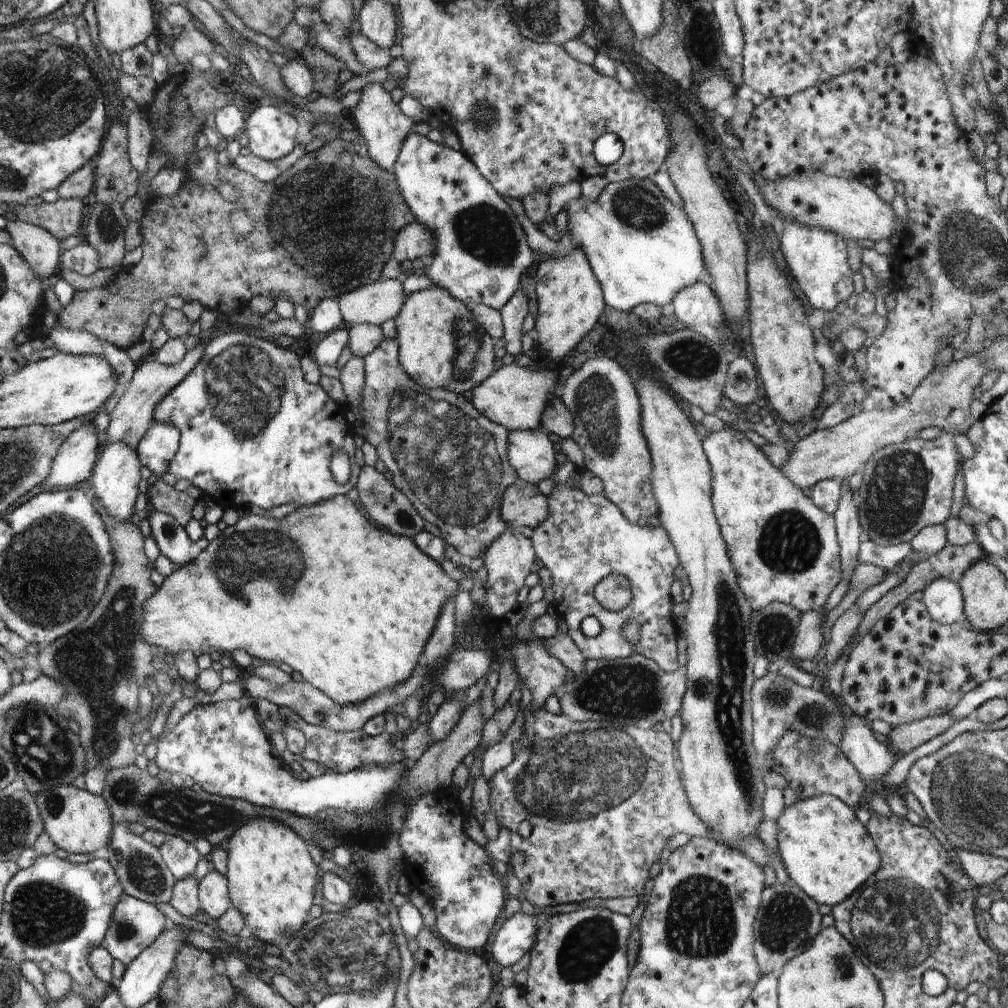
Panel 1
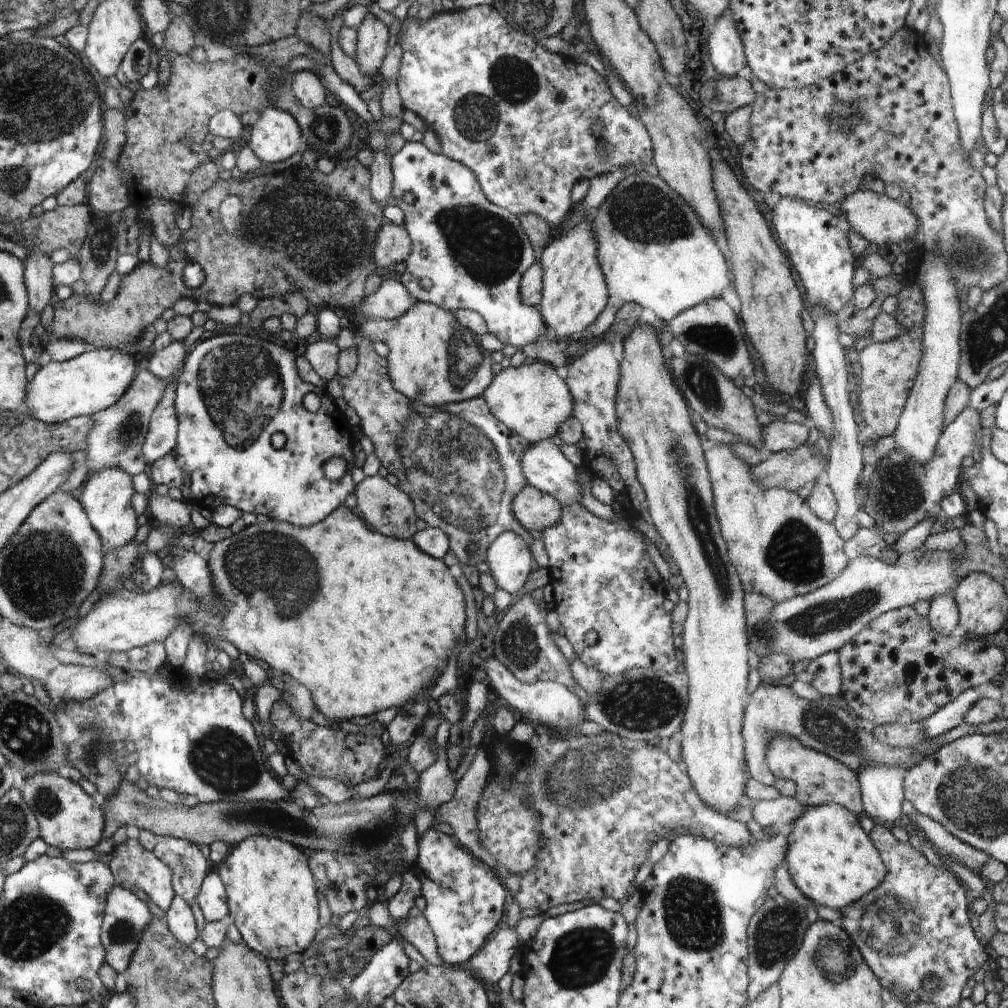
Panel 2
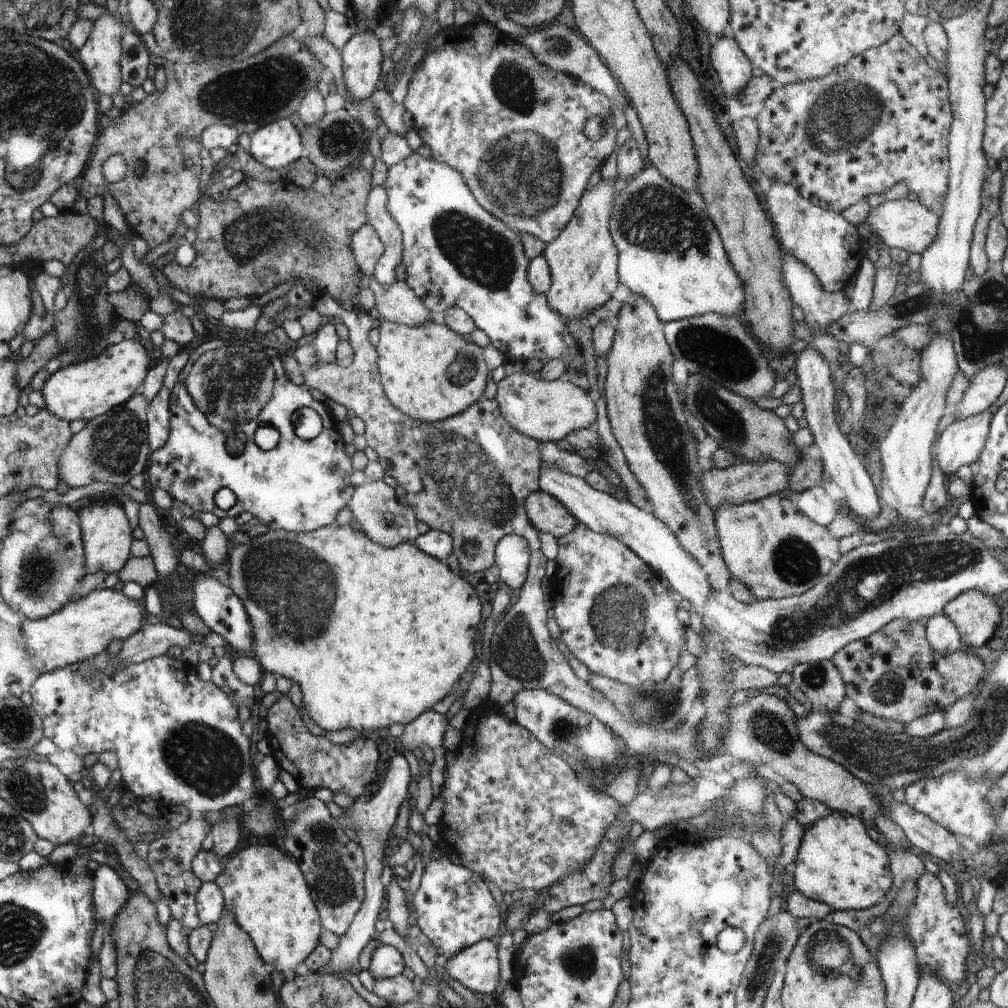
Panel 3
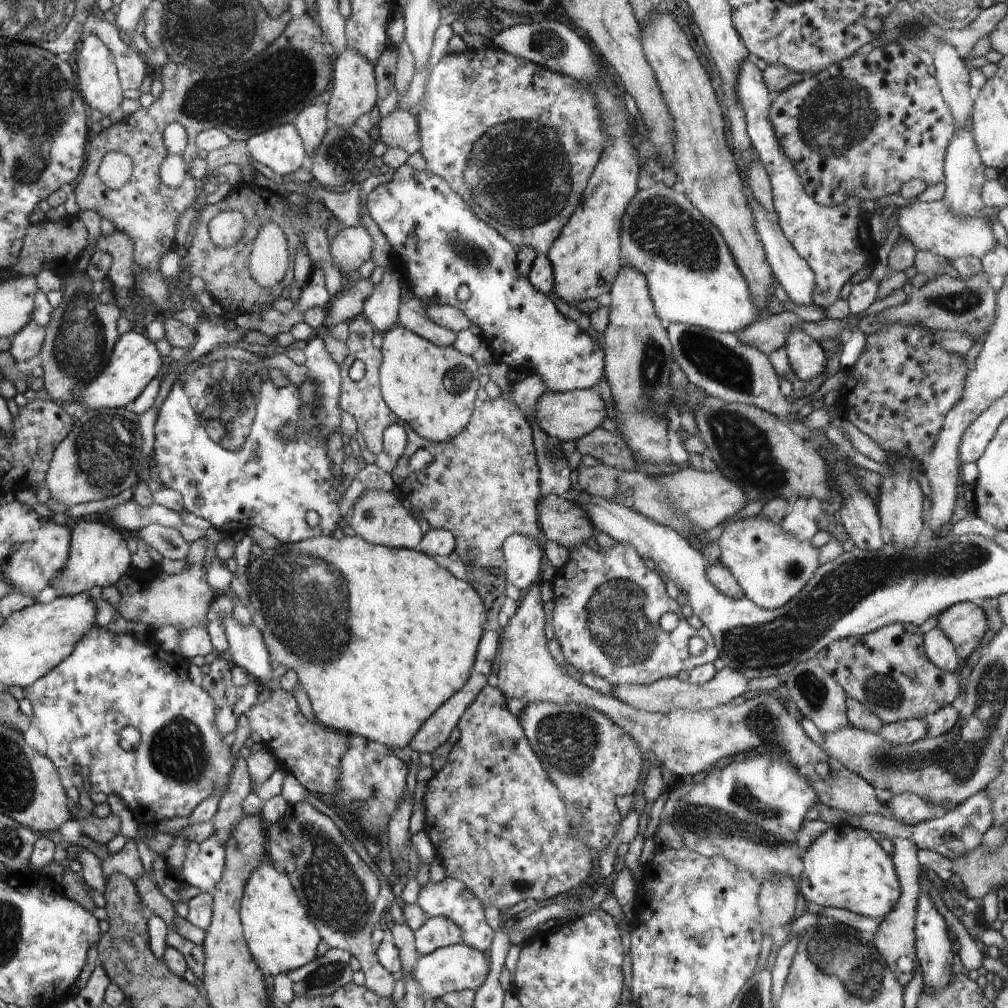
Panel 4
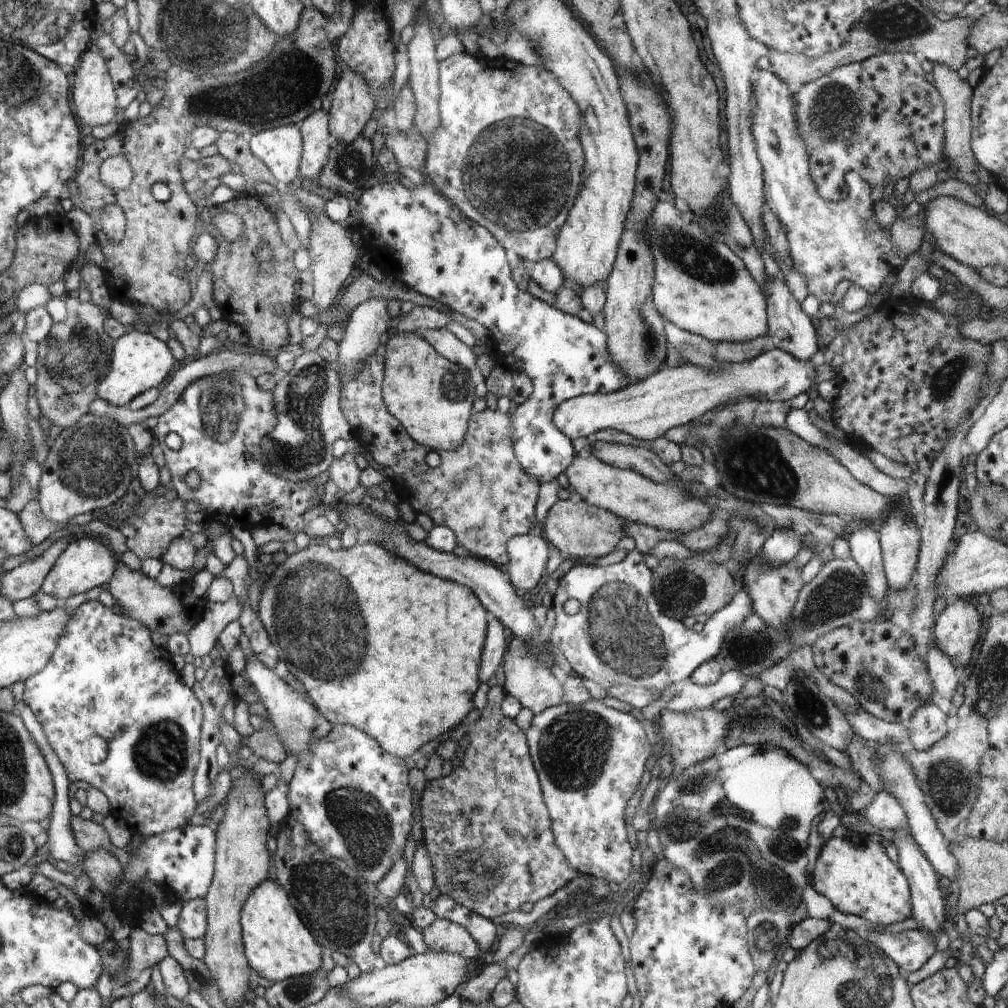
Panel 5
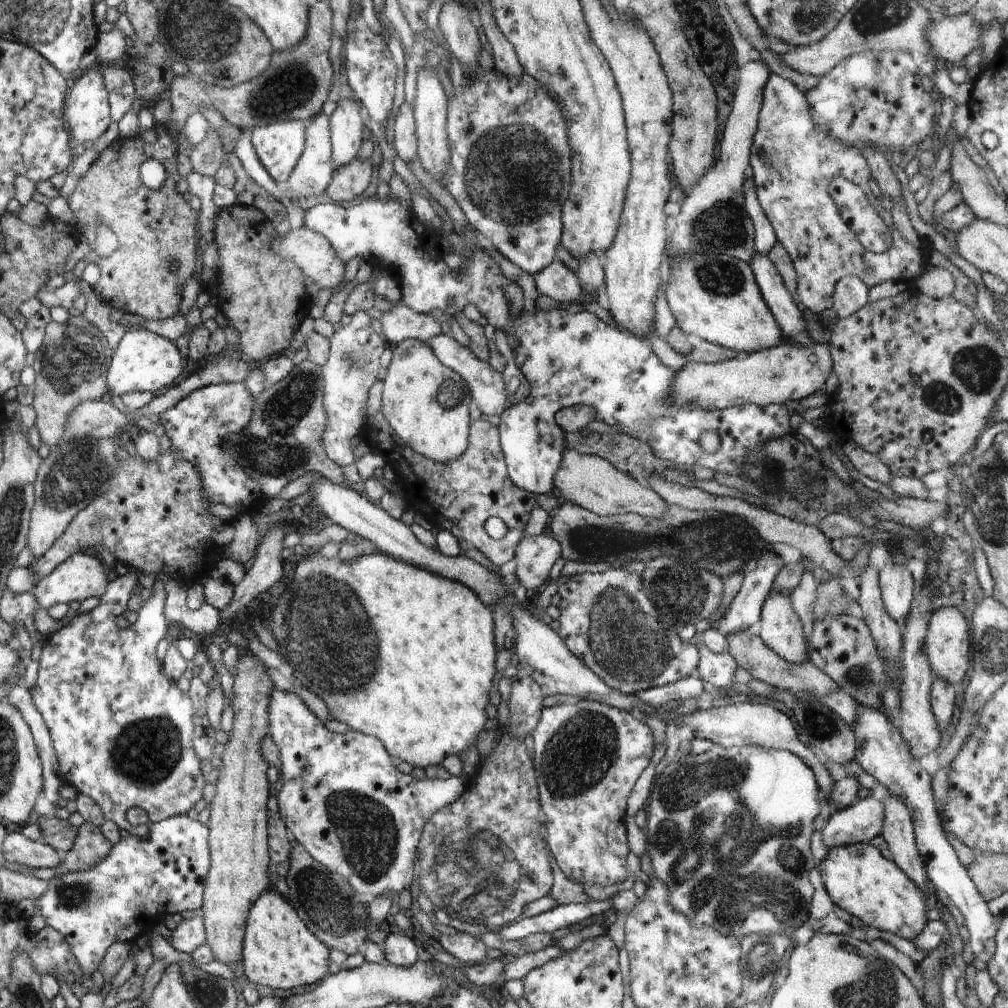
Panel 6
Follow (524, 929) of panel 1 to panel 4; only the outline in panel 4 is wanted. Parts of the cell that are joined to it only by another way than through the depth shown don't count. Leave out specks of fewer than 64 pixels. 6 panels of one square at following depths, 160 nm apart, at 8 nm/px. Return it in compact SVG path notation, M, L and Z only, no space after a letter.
M458 943L421 956L413 973L425 990L426 997L431 997L434 1001L439 1002L441 996L450 991L478 990L488 976L489 960L486 953L480 952L470 945Z

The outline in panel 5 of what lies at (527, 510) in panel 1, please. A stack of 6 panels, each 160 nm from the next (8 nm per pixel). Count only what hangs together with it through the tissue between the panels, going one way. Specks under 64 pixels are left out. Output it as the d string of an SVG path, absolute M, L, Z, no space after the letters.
M571 499L558 500L553 504L542 522L542 535L562 555L580 560L584 557L595 559L615 550L623 538L622 520L614 513L589 505L586 501L573 502Z

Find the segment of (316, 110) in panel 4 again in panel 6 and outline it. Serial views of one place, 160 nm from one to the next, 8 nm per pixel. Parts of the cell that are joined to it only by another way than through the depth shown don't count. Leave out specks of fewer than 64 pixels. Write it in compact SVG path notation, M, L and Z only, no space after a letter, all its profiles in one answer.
M318 113L315 117L309 119L307 123L309 126L307 127L306 150L293 170L293 174L289 176L286 182L285 196L281 200L284 205L302 196L308 197L322 194L322 192L328 190L336 171L332 157L332 133L329 128L329 117L324 113Z

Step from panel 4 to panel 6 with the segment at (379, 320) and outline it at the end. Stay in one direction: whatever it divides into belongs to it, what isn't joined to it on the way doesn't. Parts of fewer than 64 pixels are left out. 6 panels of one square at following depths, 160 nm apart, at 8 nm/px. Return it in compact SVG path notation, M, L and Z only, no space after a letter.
M358 310L348 325L339 326L329 338L328 360L323 364L323 409L327 414L327 427L323 434L325 453L332 462L345 467L354 463L350 440L362 433L361 420L366 417L368 391L378 388L379 358L386 341L381 336L376 321L367 310Z

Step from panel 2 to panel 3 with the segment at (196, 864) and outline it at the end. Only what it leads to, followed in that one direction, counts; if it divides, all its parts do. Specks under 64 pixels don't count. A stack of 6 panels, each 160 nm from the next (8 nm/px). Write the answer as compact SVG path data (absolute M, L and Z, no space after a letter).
M190 815L190 818L178 828L171 829L168 834L155 838L148 843L148 857L145 862L154 872L158 889L168 902L171 919L182 924L186 930L192 931L201 924L197 916L196 894L202 884L198 876L192 872L192 860L201 850L201 844L209 834L212 818L206 815Z

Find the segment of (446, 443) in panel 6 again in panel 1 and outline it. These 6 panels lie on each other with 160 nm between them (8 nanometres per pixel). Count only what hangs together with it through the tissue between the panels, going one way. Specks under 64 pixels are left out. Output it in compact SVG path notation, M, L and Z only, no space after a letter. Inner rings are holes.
M440 286L407 296L395 324L401 366L422 388L442 388L468 396L494 370L496 348L492 348L490 336L474 321L469 305L456 300ZM356 324L348 328L349 344L353 356L369 356L381 347L382 342L387 340L386 328L375 327L374 324Z

